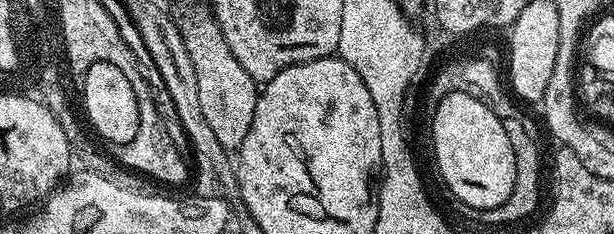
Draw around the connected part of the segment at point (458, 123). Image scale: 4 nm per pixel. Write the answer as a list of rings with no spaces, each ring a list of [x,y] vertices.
[[[463,92],[449,93],[433,108],[433,114],[431,143],[435,146],[435,163],[456,200],[477,210],[493,209],[505,202],[517,174],[513,148],[502,129],[502,120],[477,97]]]

